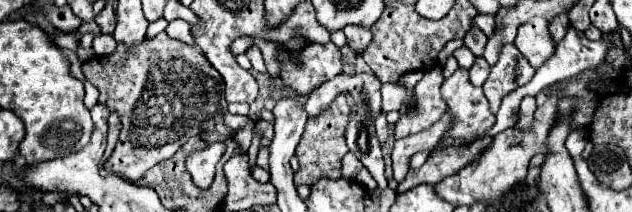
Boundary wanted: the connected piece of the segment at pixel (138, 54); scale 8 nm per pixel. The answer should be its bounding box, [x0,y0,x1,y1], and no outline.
[83,33,231,181]

